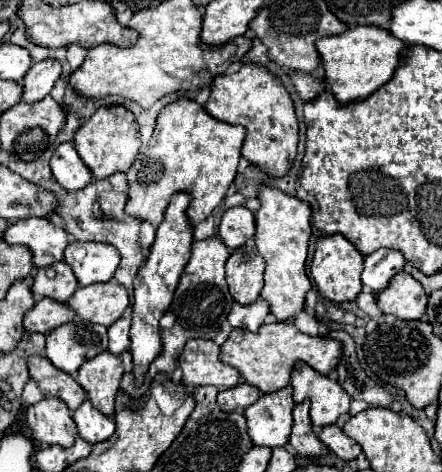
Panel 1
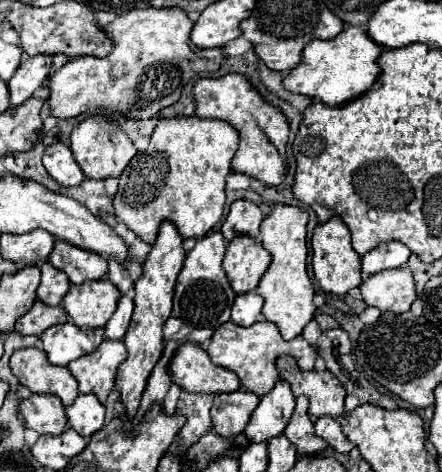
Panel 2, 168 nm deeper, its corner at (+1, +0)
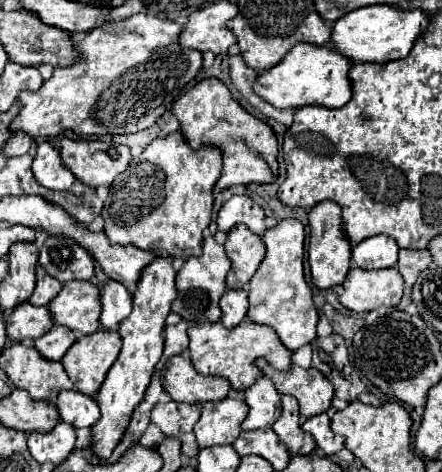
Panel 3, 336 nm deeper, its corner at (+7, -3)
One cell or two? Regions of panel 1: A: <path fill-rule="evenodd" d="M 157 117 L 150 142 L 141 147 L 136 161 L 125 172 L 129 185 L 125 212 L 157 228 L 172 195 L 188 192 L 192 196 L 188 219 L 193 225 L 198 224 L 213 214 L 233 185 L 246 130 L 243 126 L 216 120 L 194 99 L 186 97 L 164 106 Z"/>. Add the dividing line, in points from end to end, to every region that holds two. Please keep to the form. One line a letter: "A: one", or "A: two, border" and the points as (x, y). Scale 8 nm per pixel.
A: one

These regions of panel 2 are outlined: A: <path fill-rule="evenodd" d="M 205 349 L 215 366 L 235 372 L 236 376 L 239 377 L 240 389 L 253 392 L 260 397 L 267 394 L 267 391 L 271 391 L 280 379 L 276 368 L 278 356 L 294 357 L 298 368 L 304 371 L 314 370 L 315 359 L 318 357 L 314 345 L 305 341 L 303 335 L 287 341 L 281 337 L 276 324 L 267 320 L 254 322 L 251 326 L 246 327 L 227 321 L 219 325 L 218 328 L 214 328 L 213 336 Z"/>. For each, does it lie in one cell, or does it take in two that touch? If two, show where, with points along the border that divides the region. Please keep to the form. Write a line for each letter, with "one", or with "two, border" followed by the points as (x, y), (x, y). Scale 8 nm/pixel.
A: one

